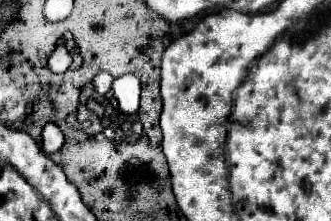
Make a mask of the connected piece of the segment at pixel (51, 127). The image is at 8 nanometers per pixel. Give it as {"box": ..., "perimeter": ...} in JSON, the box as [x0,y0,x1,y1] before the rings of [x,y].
{"box":[42,123,64,155],"perimeter":[[[48,123],[42,131],[42,149],[46,155],[52,155],[56,151],[60,151],[64,145],[64,135],[62,131],[54,125],[54,123]]]}

